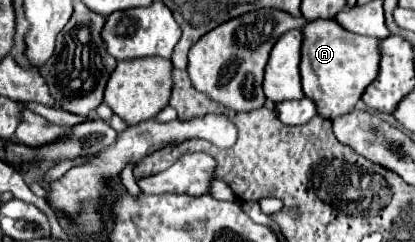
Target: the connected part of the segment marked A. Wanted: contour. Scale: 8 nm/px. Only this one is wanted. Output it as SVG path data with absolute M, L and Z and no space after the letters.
M335 19L311 21L305 25L303 35L301 81L305 97L311 97L311 101L315 101L317 113L325 119L335 119L349 113L361 99L367 85L379 75L379 39L353 35Z

